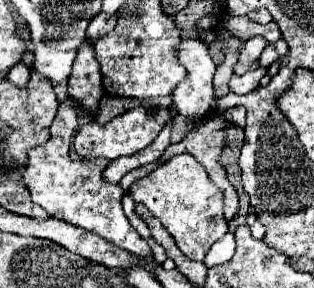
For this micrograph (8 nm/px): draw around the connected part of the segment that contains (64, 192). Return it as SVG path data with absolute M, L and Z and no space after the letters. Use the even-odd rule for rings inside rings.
M67 98L59 104L57 116L51 126L51 138L33 150L29 150L29 162L27 172L23 174L23 182L31 192L31 198L35 204L47 210L49 216L59 218L63 222L69 222L73 226L79 226L87 232L93 232L101 236L103 240L135 254L137 258L145 260L151 266L159 266L151 254L151 248L147 242L133 230L129 220L123 214L121 198L125 196L125 190L121 184L109 184L103 178L103 172L109 164L107 158L87 158L87 160L71 160L69 156L69 144L78 126L77 110L79 102L75 98Z

